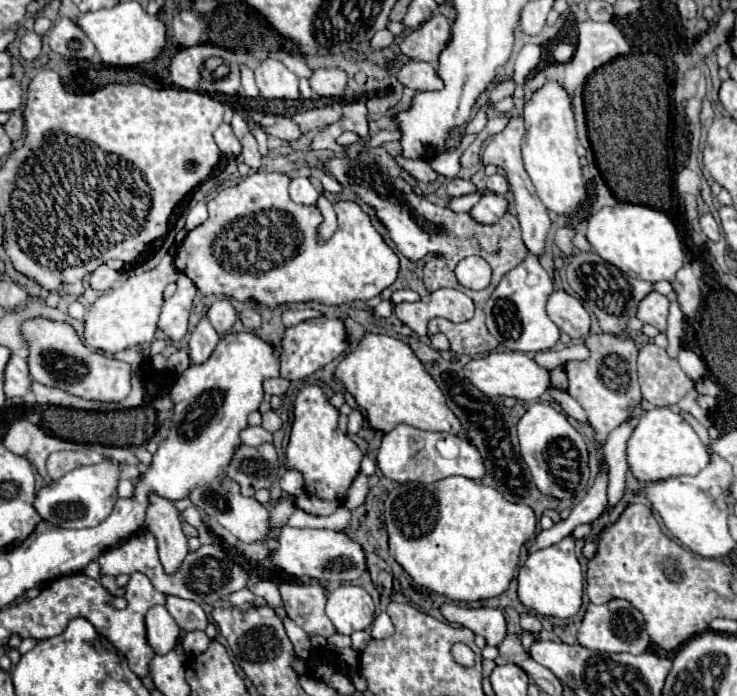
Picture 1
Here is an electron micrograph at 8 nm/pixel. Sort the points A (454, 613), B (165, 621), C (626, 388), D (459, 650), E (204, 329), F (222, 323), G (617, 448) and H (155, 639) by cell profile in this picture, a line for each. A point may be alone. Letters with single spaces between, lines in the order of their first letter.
A
B H
C
D
E
F
G

